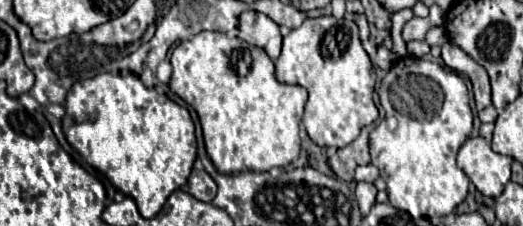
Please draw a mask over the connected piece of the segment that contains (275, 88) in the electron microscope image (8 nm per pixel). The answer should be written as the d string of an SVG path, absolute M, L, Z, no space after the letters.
M202 31L190 41L182 41L172 51L170 91L192 105L200 117L208 157L220 173L240 171L270 171L298 159L300 137L298 127L306 105L306 89L280 83L274 75L274 63L260 47L254 47L238 37L228 37L216 31Z

